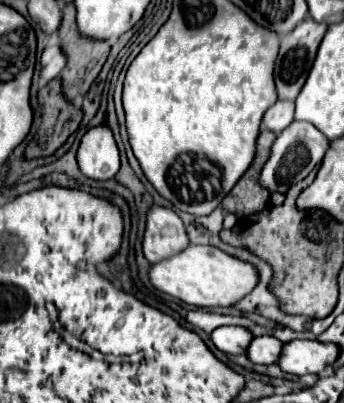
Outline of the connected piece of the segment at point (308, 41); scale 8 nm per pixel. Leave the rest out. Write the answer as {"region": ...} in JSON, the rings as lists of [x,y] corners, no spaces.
{"region":[[[306,17],[294,31],[282,37],[274,67],[274,81],[280,101],[294,101],[300,93],[326,29],[328,27],[322,23]]]}

